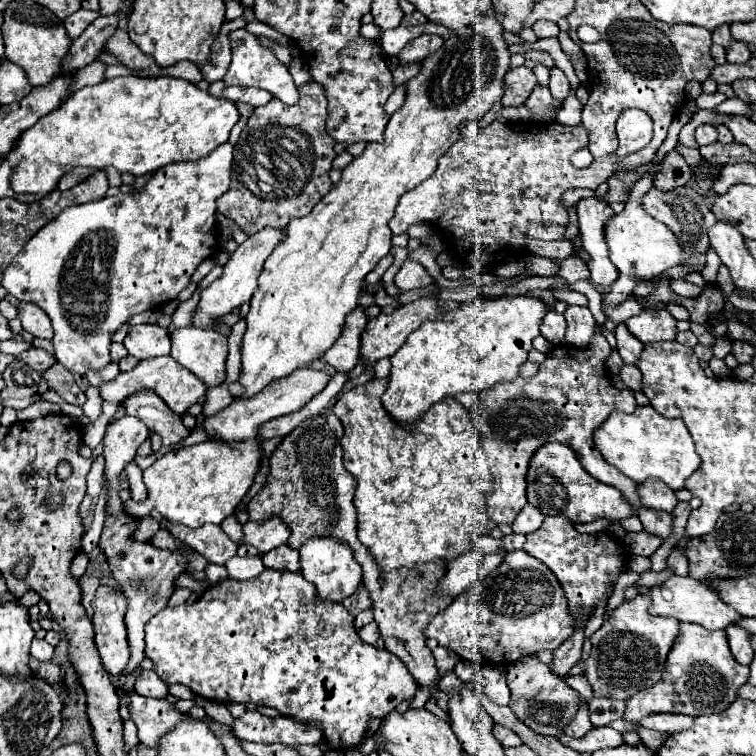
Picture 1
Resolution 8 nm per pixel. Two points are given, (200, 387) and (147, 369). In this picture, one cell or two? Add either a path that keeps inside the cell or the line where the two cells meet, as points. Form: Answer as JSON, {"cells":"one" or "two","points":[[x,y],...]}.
{"cells":"one","points":[[184,375]]}

